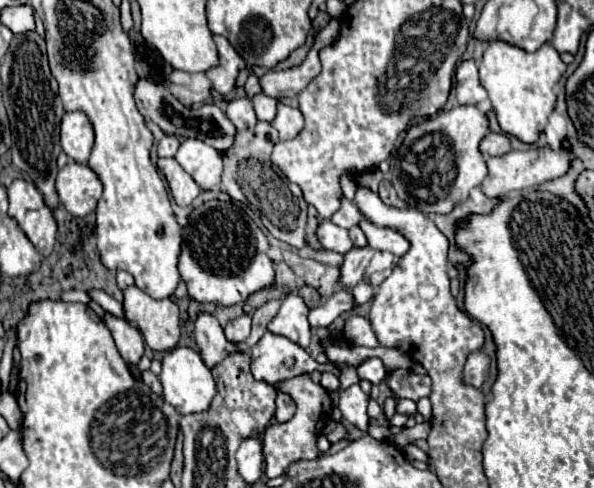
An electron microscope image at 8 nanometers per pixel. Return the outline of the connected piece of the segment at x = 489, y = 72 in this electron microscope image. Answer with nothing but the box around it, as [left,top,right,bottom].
[480,41,566,143]

